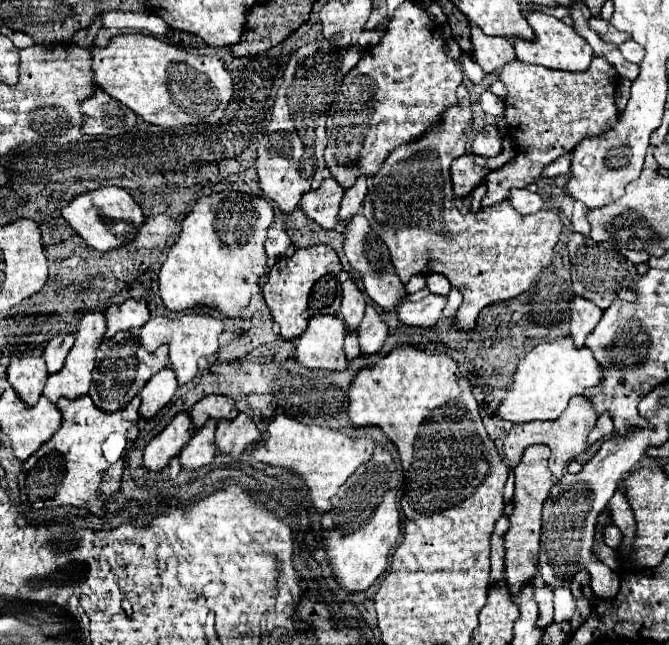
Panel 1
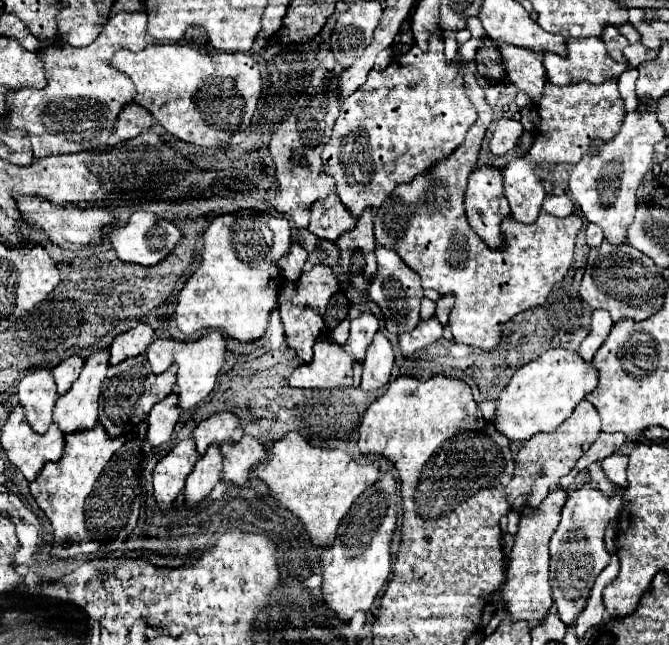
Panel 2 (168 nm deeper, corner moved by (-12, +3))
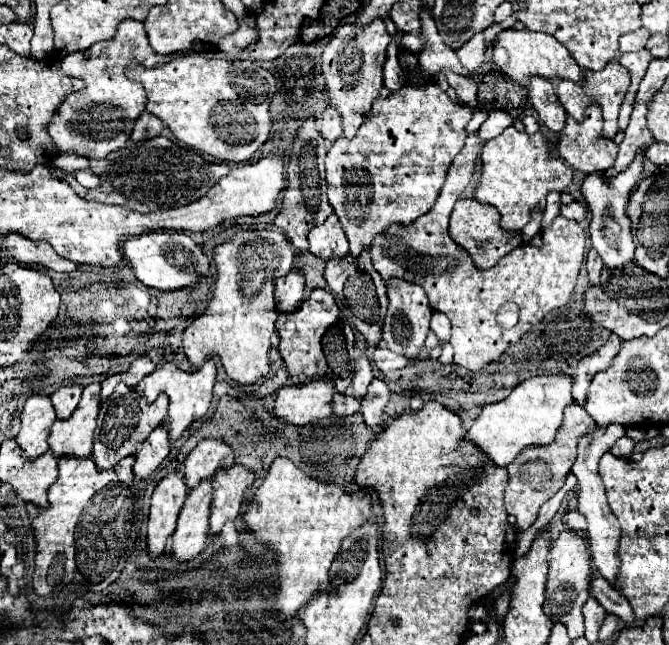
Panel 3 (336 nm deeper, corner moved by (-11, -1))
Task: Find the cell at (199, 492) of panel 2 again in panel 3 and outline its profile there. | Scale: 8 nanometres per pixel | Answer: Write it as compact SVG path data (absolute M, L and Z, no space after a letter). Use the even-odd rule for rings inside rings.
M203 482L199 490L187 494L177 520L177 530L171 536L171 556L185 564L197 558L207 542L207 518L211 508L211 482Z

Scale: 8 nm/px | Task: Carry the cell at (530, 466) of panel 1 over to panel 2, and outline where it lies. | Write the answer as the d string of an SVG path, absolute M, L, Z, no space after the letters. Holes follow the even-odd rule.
M556 486L548 492L548 496L540 506L536 508L526 506L522 510L518 532L514 534L514 548L510 554L506 584L498 590L510 616L514 620L526 620L530 626L536 626L540 620L544 620L544 616L552 608L552 590L548 580L548 566L550 566L548 542L560 522L560 510L564 502L566 502L566 492L560 486Z

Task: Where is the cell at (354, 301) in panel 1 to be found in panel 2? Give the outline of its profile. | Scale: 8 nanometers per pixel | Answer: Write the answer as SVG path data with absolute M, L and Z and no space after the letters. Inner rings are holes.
M360 312L350 324L350 338L348 338L348 352L352 360L364 360L366 348L372 342L378 330L378 318L372 312Z

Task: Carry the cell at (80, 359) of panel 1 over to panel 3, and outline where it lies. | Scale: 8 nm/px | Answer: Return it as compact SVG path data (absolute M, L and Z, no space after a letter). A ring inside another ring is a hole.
M101 384L83 388L81 402L67 422L55 422L49 436L49 450L55 458L91 458L97 428Z

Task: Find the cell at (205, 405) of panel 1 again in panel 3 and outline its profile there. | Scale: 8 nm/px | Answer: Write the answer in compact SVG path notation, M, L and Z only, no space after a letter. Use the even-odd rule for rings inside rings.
M201 440L197 448L183 462L183 478L189 490L199 486L203 480L211 480L217 470L231 468L233 450L219 440Z

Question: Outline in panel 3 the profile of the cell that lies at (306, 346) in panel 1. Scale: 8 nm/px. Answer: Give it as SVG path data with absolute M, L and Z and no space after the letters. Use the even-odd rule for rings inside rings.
M309 382L307 386L285 386L277 390L271 414L283 424L313 426L331 416L331 400L335 394L333 382Z

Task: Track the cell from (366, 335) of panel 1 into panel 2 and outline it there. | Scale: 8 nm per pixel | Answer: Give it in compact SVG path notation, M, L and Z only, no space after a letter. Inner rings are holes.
M382 330L376 332L372 346L366 350L364 372L362 372L362 390L378 390L390 382L390 372L394 366L394 346Z

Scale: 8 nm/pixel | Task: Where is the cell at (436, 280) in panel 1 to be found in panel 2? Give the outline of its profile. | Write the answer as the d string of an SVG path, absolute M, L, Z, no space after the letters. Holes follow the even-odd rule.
M444 294L444 296L440 296L438 300L436 300L436 316L440 316L440 322L446 326L446 322L448 322L448 316L450 316L450 310L452 310L452 306L454 306L454 300L456 300L456 296L454 294Z

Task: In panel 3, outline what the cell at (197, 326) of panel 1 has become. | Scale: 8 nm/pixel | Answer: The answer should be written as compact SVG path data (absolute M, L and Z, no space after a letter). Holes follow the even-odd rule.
M205 362L203 368L193 370L193 372L183 372L175 364L161 364L153 374L149 374L143 380L143 394L145 394L147 404L153 404L159 394L167 394L167 398L169 398L169 412L167 412L165 426L167 426L171 442L181 438L181 434L189 428L191 422L195 422L207 414L211 396L213 396L215 374L217 374L215 362Z

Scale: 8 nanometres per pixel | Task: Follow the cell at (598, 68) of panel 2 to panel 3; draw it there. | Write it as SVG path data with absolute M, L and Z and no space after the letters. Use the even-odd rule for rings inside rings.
M611 60L601 72L591 72L591 70L585 70L585 82L579 82L579 84L573 84L573 82L559 82L559 88L557 88L557 98L559 102L563 104L563 108L567 110L567 114L575 120L575 122L583 122L585 118L585 108L591 104L591 102L597 102L603 110L603 132L601 136L603 138L615 138L617 134L617 114L619 114L619 108L621 108L621 102L627 94L627 88L629 88L629 78L627 78L627 70L623 70L623 66L619 66L617 60Z

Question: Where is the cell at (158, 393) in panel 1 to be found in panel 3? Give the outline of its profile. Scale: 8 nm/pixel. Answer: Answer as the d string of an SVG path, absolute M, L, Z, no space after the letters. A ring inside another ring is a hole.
M159 426L159 430L151 432L147 442L143 442L141 450L135 454L135 464L133 464L135 480L147 480L167 456L169 456L167 430Z

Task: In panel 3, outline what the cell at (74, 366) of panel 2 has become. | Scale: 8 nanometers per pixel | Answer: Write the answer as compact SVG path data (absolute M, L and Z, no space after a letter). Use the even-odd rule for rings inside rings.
M71 384L71 386L59 388L59 390L51 396L51 402L53 402L53 408L55 408L55 412L57 412L57 418L59 418L59 420L67 420L67 418L73 414L73 410L77 408L79 400L81 400L81 386Z

